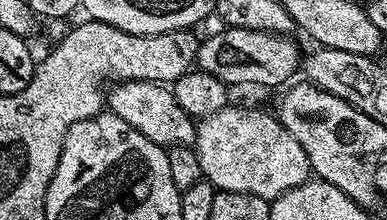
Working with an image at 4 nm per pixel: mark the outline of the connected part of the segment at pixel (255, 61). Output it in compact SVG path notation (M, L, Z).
M225 26L220 30L224 31L210 36L205 43L203 40L197 46L195 66L226 84L253 83L256 87L283 88L293 78L291 75L301 70L302 54L300 55L300 47L295 43L295 38L258 29Z

